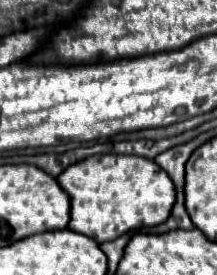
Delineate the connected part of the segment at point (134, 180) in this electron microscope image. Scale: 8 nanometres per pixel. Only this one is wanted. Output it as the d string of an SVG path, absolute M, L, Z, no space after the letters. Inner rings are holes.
M92 155L86 161L70 165L58 183L70 195L70 223L76 233L84 233L96 243L112 241L126 231L160 225L168 219L176 201L174 183L154 161L132 155ZM142 159L142 161L136 161Z

